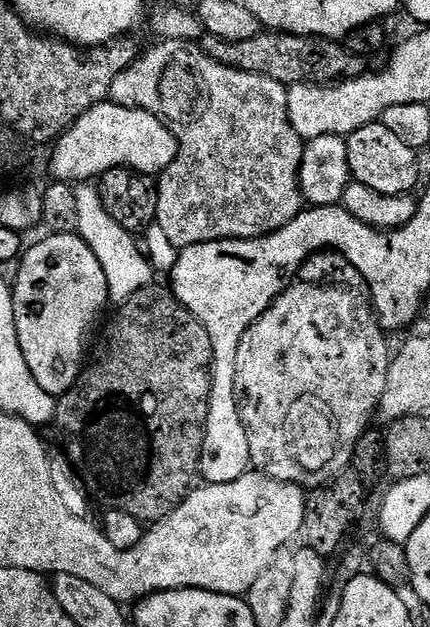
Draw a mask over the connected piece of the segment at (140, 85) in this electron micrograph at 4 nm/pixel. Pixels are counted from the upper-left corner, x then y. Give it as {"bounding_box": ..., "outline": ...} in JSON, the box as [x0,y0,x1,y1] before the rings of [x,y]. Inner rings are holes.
{"bounding_box":[109,40,306,249],"outline":[[[161,40],[150,52],[142,51],[119,78],[111,86],[109,95],[112,103],[122,104],[128,108],[145,108],[149,112],[155,112],[179,137],[179,155],[177,161],[167,166],[159,176],[159,210],[157,211],[157,223],[161,229],[169,235],[174,249],[190,248],[203,242],[215,242],[216,240],[250,240],[256,236],[266,236],[275,230],[291,223],[303,210],[303,189],[299,179],[301,170],[301,156],[305,153],[306,145],[300,134],[293,128],[289,121],[289,88],[278,80],[259,74],[234,68],[231,64],[219,62],[200,43],[191,40]],[[272,152],[281,152],[274,160],[269,160]]]}

